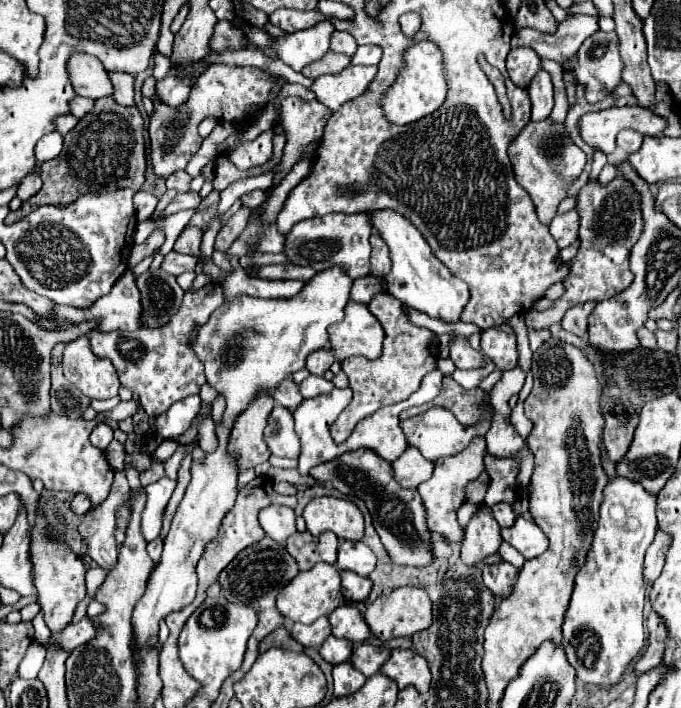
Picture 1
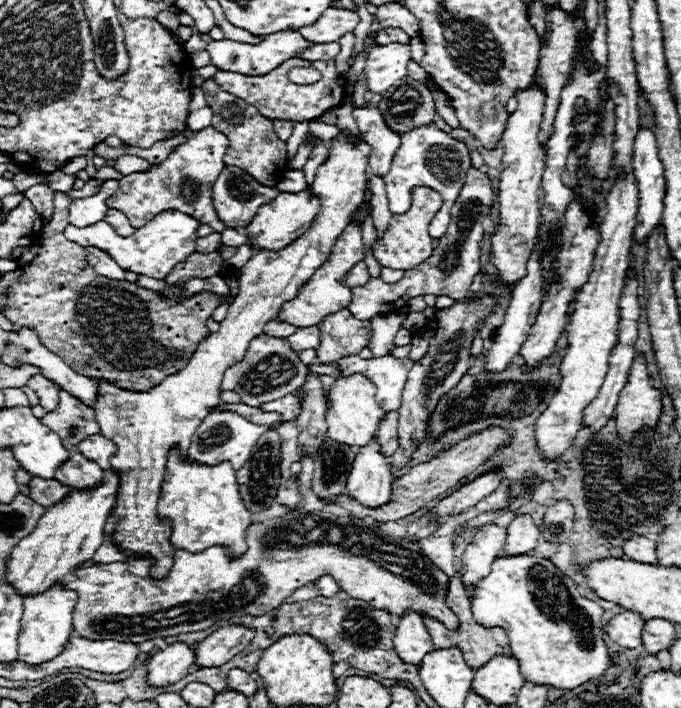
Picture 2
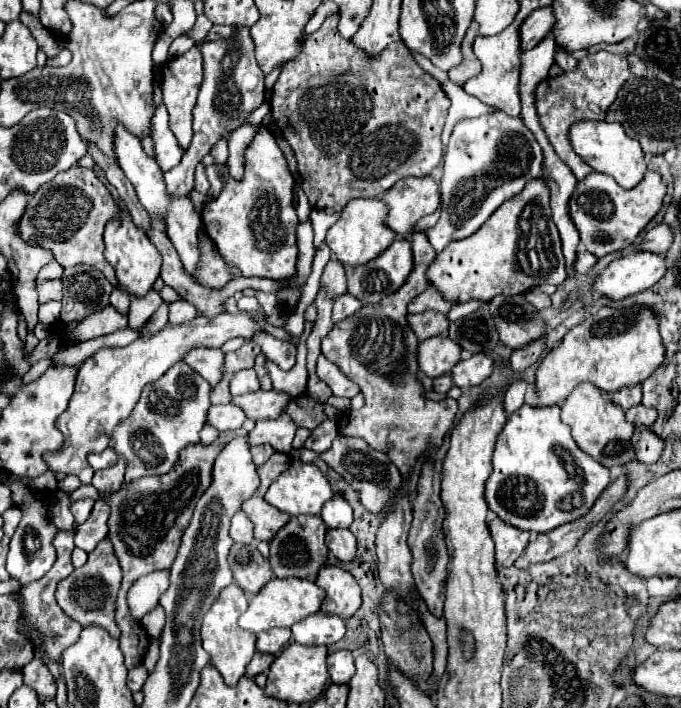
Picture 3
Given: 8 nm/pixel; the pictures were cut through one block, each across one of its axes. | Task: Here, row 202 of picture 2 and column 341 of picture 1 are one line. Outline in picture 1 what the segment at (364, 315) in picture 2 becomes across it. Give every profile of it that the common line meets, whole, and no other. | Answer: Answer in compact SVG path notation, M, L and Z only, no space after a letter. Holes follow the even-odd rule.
M358 448L354 452L346 452L340 458L314 466L308 472L308 476L316 478L318 482L330 482L342 494L346 494L348 490L348 494L360 496L372 514L374 528L380 534L382 544L386 546L390 558L394 558L396 564L426 566L432 562L430 532L426 530L426 512L422 500L418 498L418 490L402 488L394 478L392 464L382 460L378 454L374 454L374 450ZM354 486L368 486L368 488L358 490Z

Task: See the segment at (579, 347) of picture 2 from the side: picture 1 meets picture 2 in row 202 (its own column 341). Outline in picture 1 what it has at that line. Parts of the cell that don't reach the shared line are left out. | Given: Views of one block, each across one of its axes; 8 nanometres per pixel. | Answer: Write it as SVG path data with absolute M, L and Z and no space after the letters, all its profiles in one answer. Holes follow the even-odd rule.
M344 604L338 606L330 616L330 626L332 626L332 634L338 638L346 638L350 642L366 642L366 638L370 638L370 628L366 626L360 610L352 604Z

